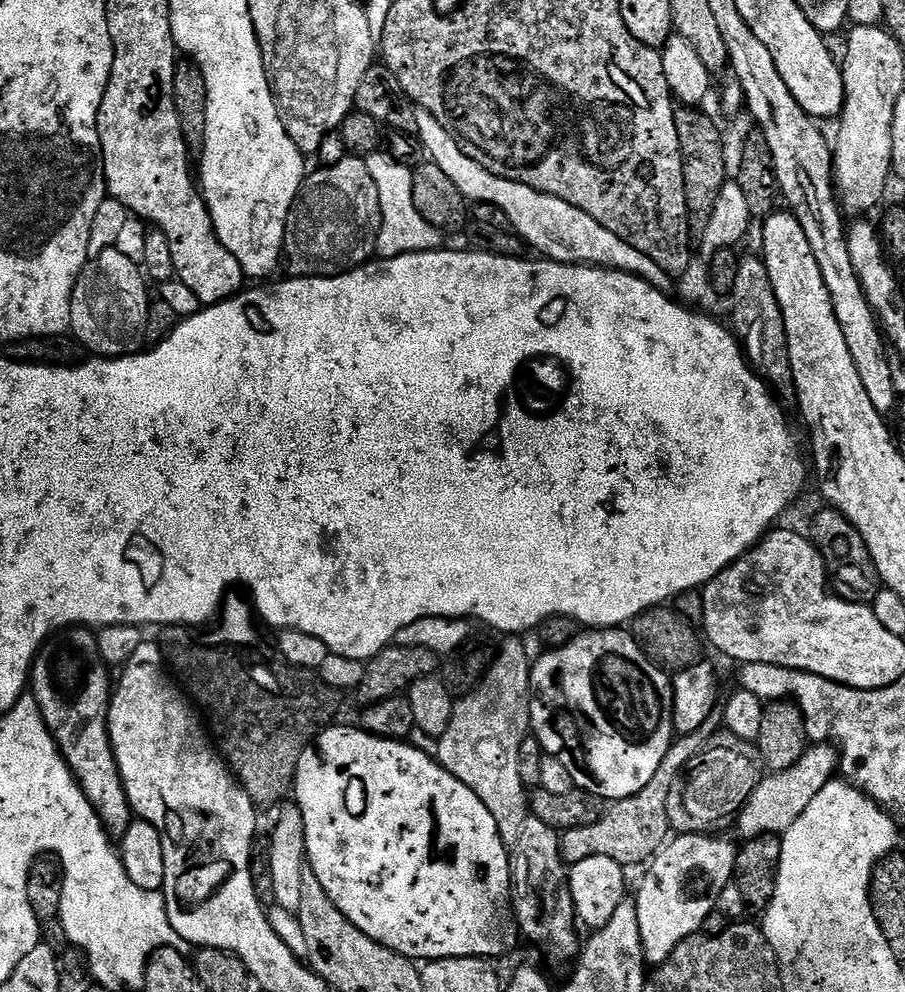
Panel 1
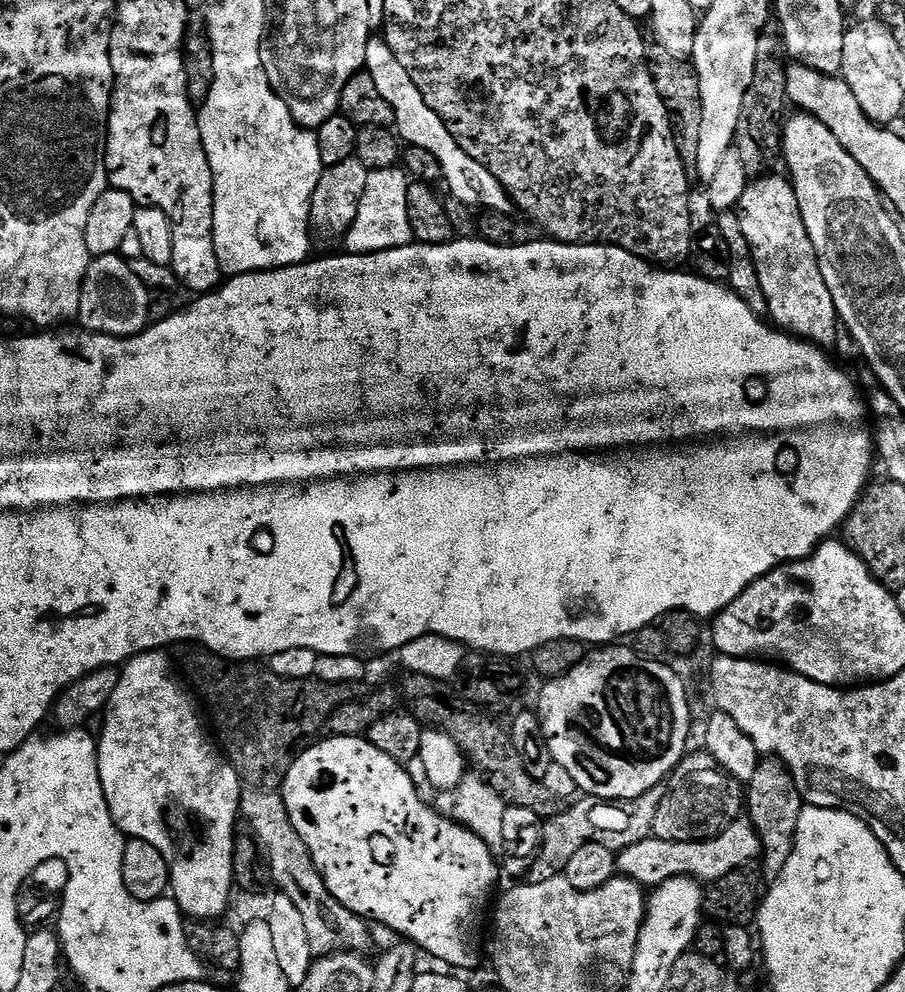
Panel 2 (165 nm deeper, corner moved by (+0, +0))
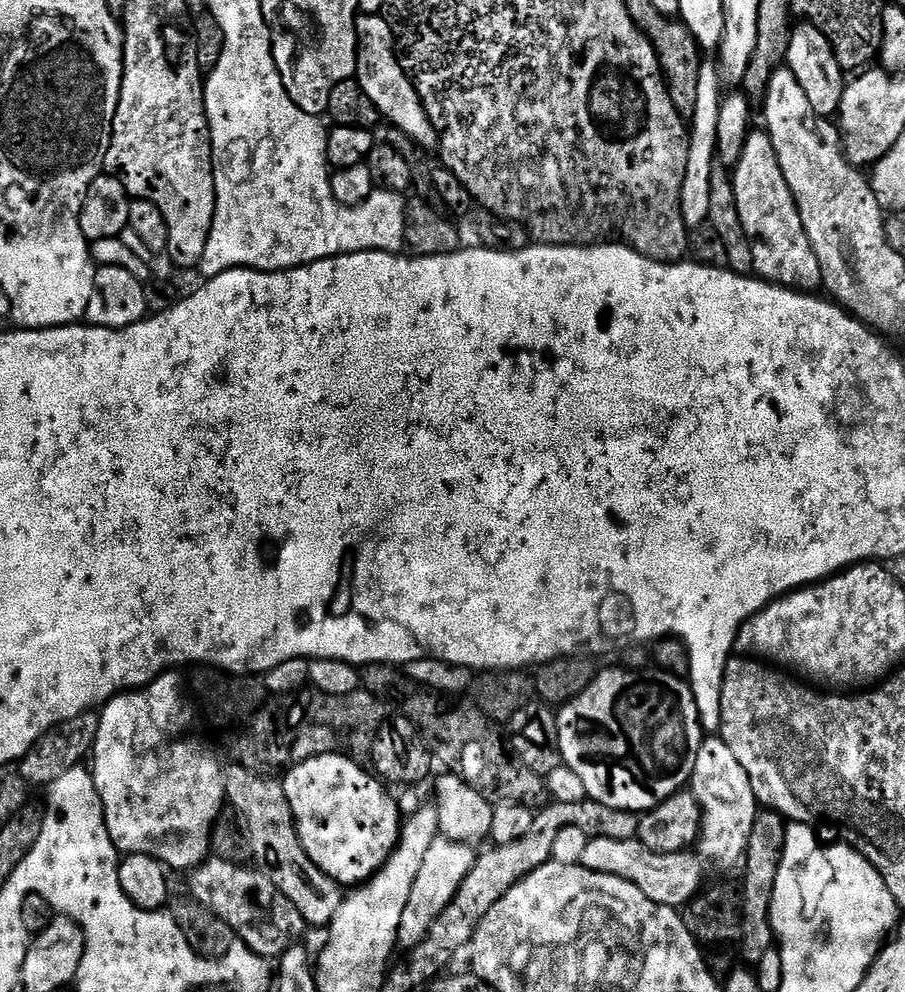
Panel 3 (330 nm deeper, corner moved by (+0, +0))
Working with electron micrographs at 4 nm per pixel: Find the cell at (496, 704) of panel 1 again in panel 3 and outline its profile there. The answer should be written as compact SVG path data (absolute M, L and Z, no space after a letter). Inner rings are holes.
M441 836L431 843L430 849L426 850L426 855L422 858L421 869L418 870L418 875L410 890L410 898L402 912L398 937L401 949L414 949L424 940L430 926L453 900L466 874L473 868L477 855L477 849L473 845L456 843Z

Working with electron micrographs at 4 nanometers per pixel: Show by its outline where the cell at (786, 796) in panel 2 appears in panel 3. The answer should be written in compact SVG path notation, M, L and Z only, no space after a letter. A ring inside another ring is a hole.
M771 810L757 811L754 830L750 830L748 849L744 851L742 869L744 868L744 888L740 892L740 939L738 956L745 965L755 966L762 962L766 953L773 951L774 937L770 906L774 882L778 876L778 866L782 866L784 839L786 838L786 821L779 812Z

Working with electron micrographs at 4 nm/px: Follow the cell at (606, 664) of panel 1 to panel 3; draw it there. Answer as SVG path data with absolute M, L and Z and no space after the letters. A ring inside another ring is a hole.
M604 668L597 671L590 686L559 709L556 721L564 764L582 778L588 799L614 810L637 814L657 808L691 781L700 744L706 739L691 687L681 677L659 670L631 672L625 668Z

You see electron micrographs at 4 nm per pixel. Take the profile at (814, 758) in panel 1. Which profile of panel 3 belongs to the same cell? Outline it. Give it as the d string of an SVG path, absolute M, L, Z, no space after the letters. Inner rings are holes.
M593 836L589 839L579 864L586 870L594 870L598 874L622 878L638 886L638 890L642 890L642 894L646 894L646 898L650 898L656 904L679 909L697 895L705 883L703 882L705 865L699 855L691 856L692 854L688 850L674 854L658 854L637 839L615 840Z

